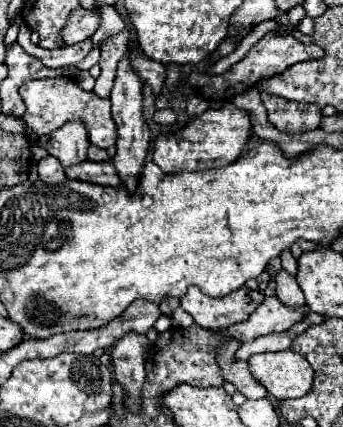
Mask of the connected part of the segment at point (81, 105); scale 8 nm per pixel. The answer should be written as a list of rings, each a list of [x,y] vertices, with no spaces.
[[[60,75],[52,79],[36,79],[28,81],[20,87],[20,95],[26,103],[26,111],[22,115],[24,119],[24,135],[48,135],[56,129],[60,129],[68,121],[82,121],[88,129],[88,139],[92,145],[100,149],[114,147],[116,143],[116,125],[110,115],[110,101],[96,97],[92,91],[80,89],[74,77]]]

